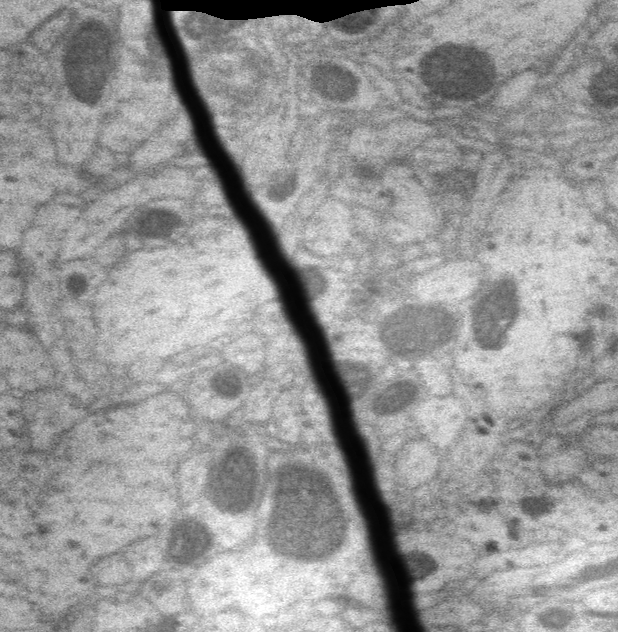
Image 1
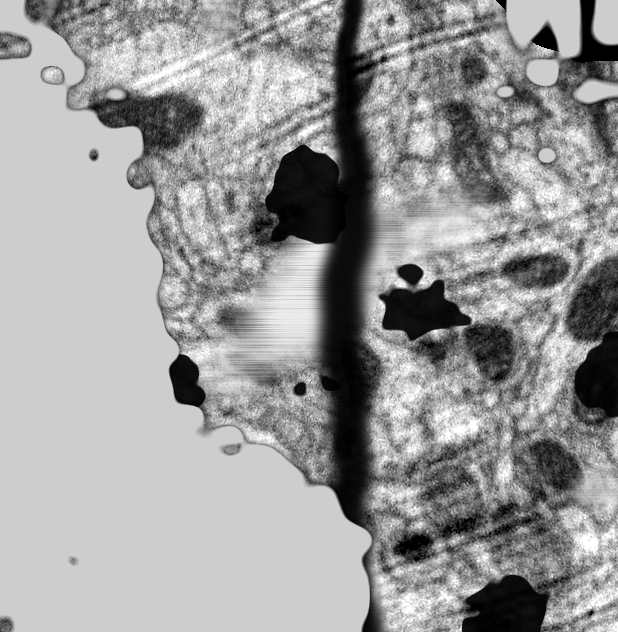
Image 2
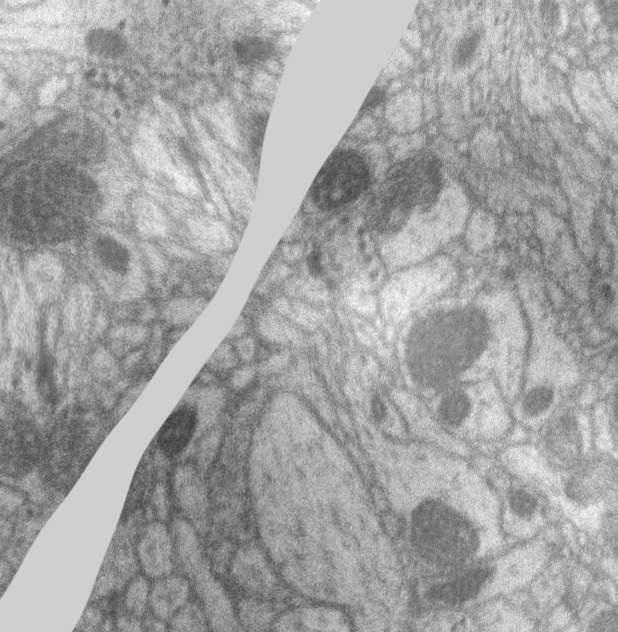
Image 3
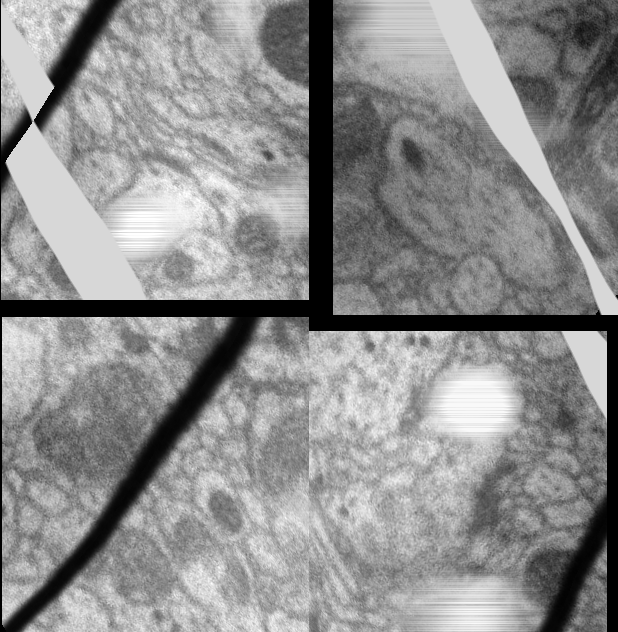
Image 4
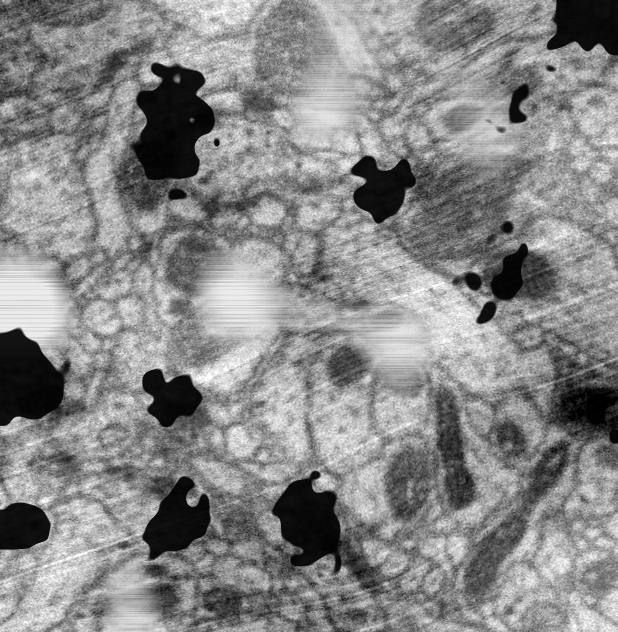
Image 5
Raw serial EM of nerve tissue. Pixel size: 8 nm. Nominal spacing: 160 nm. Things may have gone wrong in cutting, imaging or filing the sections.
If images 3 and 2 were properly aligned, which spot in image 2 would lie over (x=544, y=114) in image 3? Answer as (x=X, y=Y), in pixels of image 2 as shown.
(x=437, y=174)

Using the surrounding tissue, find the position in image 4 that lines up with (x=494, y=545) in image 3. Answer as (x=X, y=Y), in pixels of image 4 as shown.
(x=587, y=75)

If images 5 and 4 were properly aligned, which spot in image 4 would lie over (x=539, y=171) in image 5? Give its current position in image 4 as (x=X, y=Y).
(x=366, y=242)

